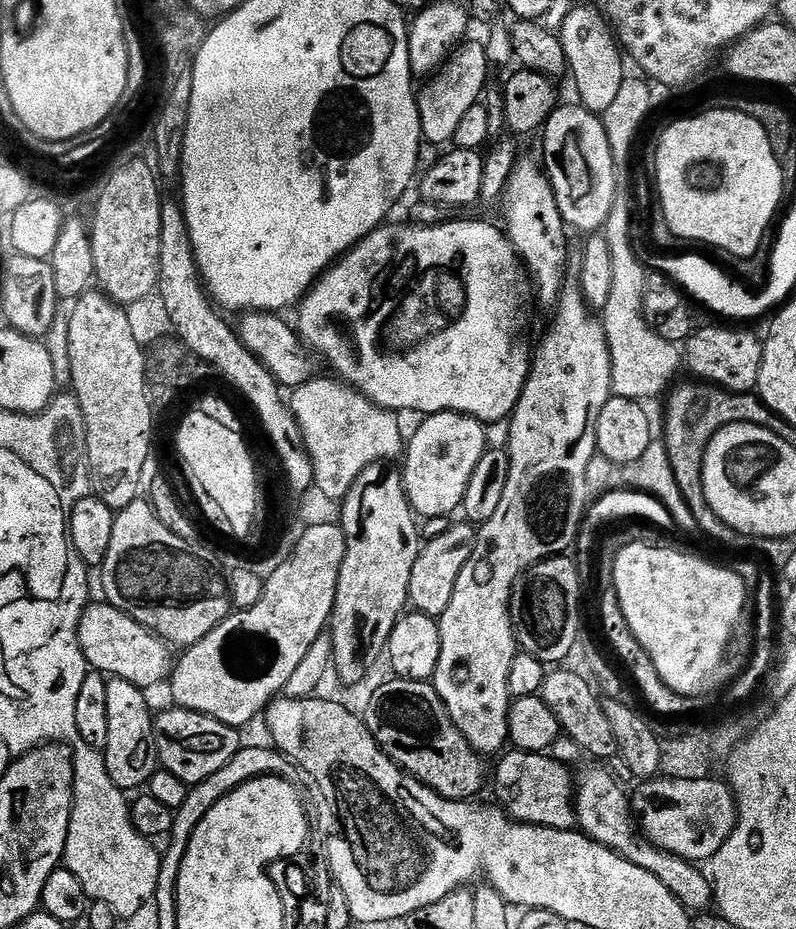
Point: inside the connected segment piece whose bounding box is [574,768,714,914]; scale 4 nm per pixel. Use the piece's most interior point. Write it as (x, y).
(601, 807)

